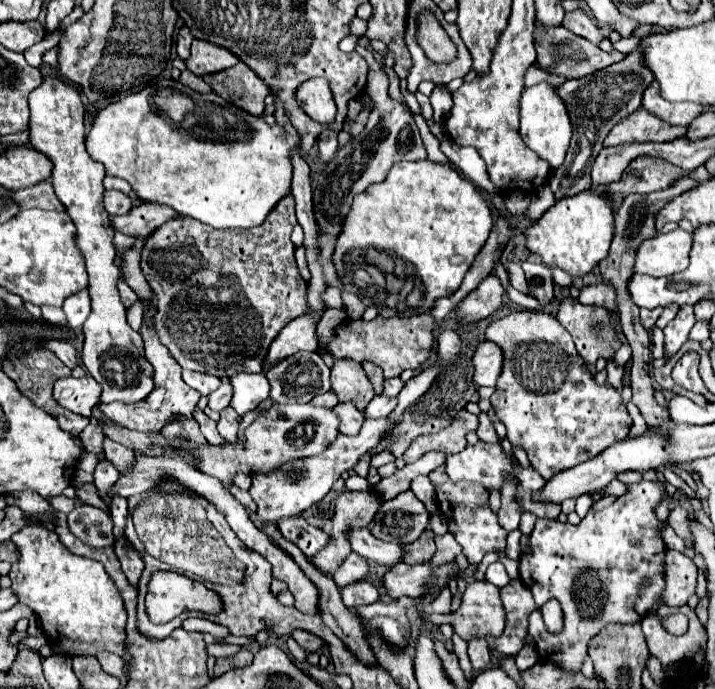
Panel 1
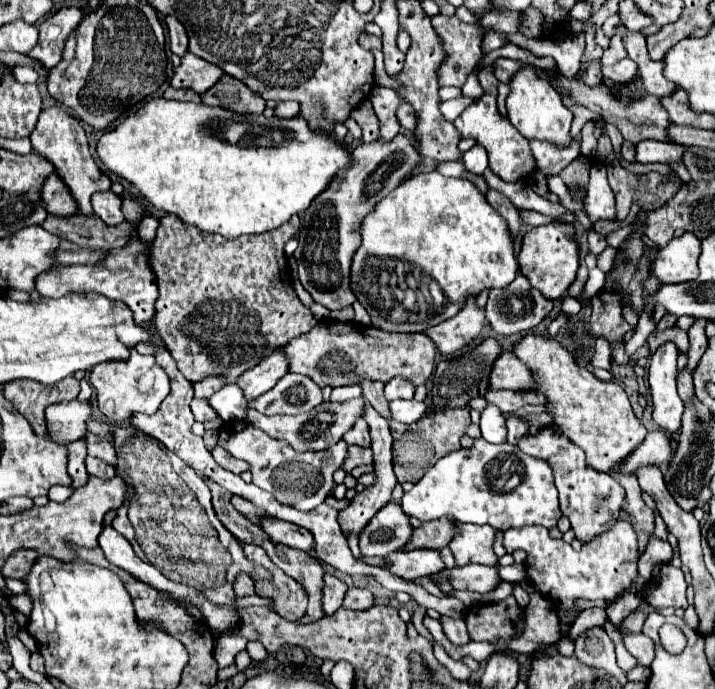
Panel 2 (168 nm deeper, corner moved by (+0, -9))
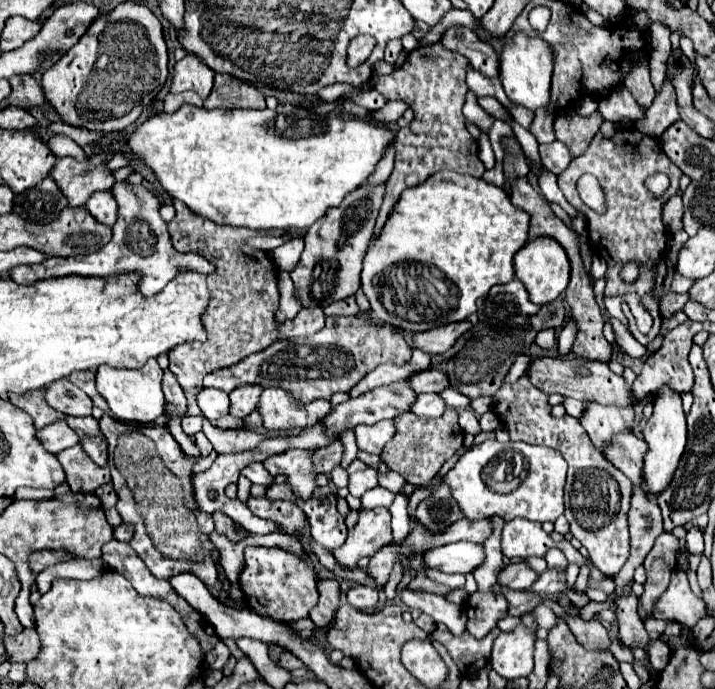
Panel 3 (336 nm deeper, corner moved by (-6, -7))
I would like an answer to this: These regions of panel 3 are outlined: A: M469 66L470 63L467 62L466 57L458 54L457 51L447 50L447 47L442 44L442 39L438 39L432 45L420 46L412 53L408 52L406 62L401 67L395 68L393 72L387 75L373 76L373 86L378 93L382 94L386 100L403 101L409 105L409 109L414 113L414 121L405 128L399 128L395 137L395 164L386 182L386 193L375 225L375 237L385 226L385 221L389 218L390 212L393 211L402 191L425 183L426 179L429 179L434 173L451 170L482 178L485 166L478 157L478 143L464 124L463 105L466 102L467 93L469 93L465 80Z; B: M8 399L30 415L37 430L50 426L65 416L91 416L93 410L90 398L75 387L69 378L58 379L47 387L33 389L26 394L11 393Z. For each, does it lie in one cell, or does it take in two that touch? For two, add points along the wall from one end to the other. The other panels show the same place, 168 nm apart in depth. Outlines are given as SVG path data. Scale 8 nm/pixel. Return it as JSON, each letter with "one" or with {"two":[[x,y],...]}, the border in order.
{"A":"one","B":{"two":[[46,387],[43,392],[45,400],[65,415]]}}

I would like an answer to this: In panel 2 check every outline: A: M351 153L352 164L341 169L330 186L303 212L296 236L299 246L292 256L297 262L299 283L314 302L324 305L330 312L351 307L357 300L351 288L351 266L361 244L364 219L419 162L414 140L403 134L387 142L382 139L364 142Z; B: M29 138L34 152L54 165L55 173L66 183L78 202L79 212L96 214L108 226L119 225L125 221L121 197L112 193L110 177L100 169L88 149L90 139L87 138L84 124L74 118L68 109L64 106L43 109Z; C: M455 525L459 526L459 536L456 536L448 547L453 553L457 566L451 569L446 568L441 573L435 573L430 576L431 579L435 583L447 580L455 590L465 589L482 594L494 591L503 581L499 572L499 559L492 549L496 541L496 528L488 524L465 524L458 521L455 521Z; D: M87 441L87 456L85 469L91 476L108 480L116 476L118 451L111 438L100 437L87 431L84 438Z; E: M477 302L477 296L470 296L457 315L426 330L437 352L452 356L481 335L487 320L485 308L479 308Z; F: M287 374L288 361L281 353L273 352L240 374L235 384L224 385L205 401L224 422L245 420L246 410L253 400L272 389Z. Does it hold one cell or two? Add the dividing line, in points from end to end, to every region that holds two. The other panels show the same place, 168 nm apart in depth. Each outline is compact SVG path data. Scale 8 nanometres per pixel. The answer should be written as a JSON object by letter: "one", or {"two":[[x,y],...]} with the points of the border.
{"A":"one","B":{"two":[[109,190],[96,191],[91,196],[90,205],[93,213]]},"C":{"two":[[498,565],[471,563],[464,566],[456,566]]},"D":{"two":[[87,455],[90,454],[101,458],[113,466]]},"E":"one","F":{"two":[[235,383],[243,394],[249,405]]}}

